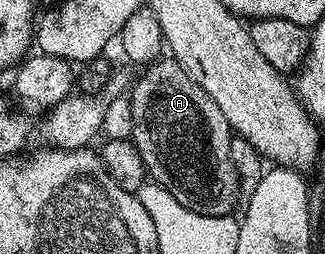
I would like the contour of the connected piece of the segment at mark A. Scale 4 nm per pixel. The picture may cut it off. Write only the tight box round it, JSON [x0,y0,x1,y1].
[130,59,241,217]

